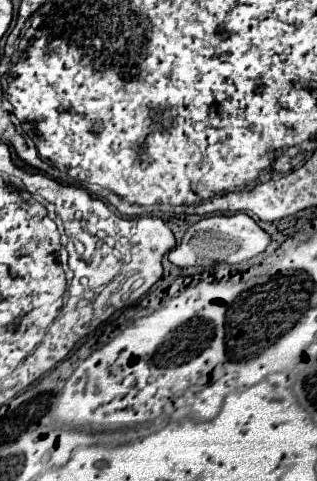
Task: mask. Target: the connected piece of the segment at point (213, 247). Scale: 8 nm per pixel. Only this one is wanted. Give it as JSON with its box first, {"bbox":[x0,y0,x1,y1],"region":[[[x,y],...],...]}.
{"bbox":[168,213,270,267],"region":[[[246,213],[236,215],[210,215],[194,223],[182,237],[182,241],[170,249],[168,259],[172,265],[178,267],[192,267],[192,265],[214,265],[220,261],[226,263],[240,263],[248,261],[254,255],[262,253],[270,243],[270,235],[264,233]]]}

